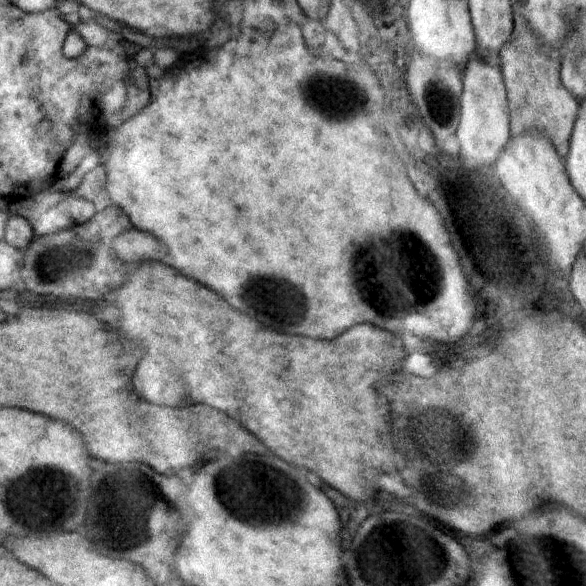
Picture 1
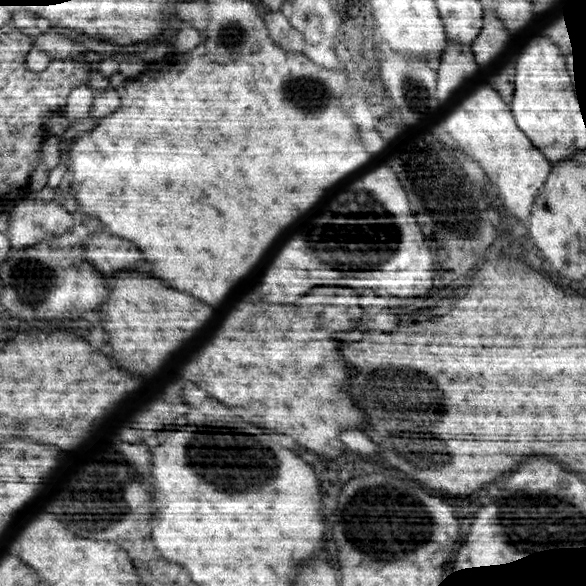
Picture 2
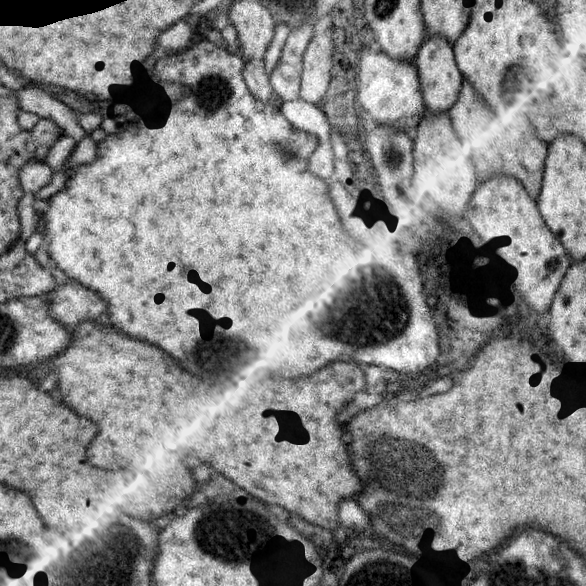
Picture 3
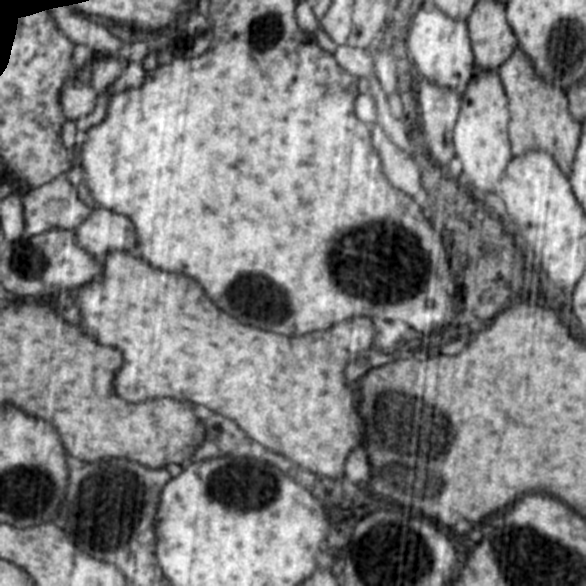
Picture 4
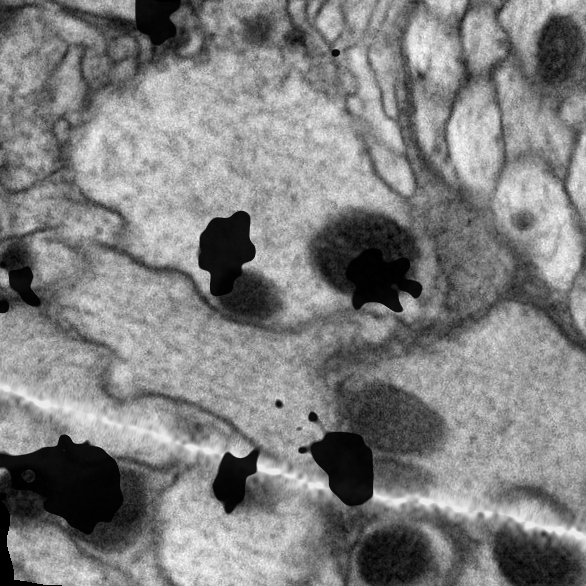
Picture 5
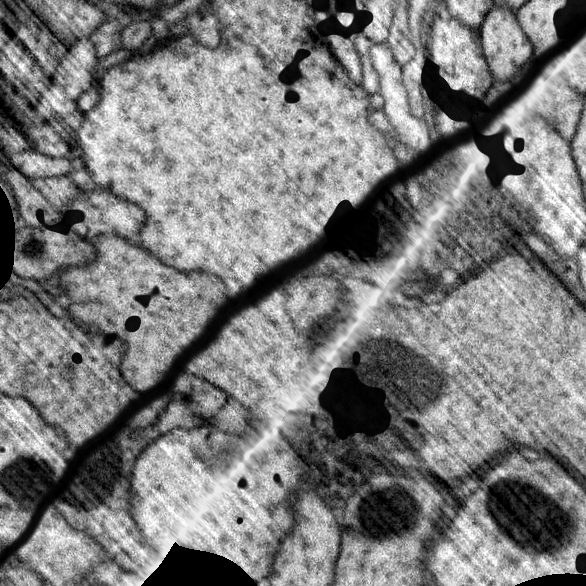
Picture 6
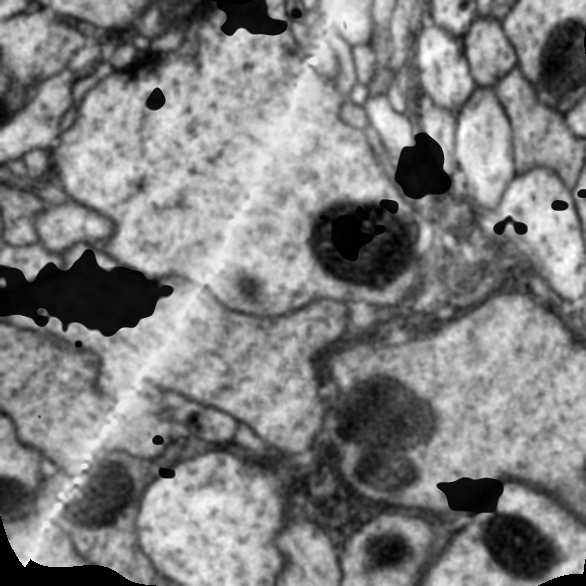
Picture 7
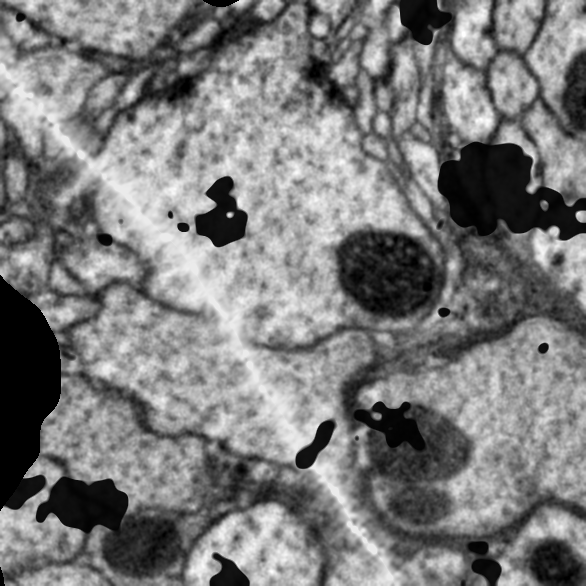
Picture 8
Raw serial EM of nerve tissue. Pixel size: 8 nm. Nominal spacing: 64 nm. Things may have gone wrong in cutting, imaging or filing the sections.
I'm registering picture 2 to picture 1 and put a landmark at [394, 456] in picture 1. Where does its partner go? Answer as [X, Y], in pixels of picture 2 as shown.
[371, 418]

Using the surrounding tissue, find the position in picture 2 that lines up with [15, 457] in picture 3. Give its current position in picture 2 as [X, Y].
[58, 419]

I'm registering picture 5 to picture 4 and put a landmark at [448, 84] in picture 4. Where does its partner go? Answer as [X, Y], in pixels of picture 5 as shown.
[442, 82]

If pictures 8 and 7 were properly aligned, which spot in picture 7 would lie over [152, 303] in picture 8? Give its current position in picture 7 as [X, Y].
[103, 261]

